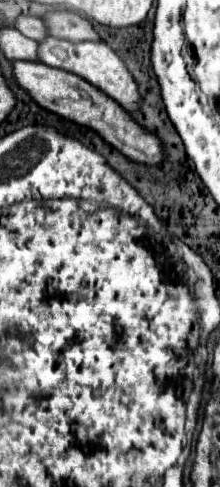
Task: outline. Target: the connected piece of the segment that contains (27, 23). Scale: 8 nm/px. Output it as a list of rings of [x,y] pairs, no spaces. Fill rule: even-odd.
[[[20,16],[16,22],[16,28],[24,36],[38,40],[38,42],[40,42],[40,38],[48,38],[48,26],[44,26],[44,22],[40,18],[34,18],[34,16]]]

